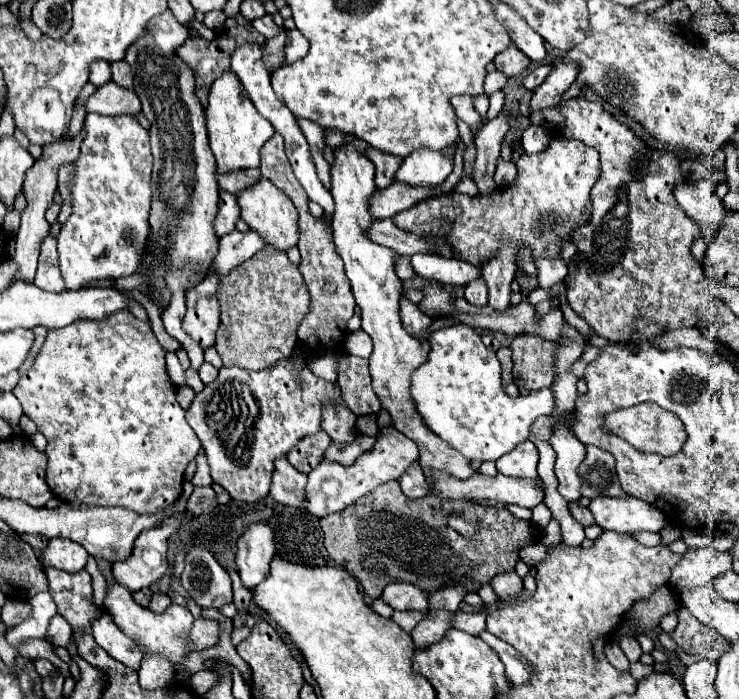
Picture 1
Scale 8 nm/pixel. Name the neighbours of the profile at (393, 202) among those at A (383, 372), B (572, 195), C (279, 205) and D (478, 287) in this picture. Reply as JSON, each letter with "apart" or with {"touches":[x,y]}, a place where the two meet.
{"A":{"touches":[369,206]},"B":{"touches":[412,206]},"C":"apart","D":"apart"}

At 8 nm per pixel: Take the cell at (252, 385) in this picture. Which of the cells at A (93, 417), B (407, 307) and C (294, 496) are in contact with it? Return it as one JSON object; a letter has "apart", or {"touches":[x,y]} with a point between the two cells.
{"A":{"touches":[193,429]},"B":"apart","C":{"touches":[273,471]}}

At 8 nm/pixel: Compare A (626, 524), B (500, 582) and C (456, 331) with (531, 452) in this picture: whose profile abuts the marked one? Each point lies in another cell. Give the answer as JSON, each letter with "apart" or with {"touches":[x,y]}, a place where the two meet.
{"A":"apart","B":"apart","C":{"touches":[512,449]}}

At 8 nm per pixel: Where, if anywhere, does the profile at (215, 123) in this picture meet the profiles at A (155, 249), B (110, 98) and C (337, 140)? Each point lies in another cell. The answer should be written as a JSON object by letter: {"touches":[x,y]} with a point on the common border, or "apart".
{"A":{"touches":[208,140]},"B":"apart","C":"apart"}

